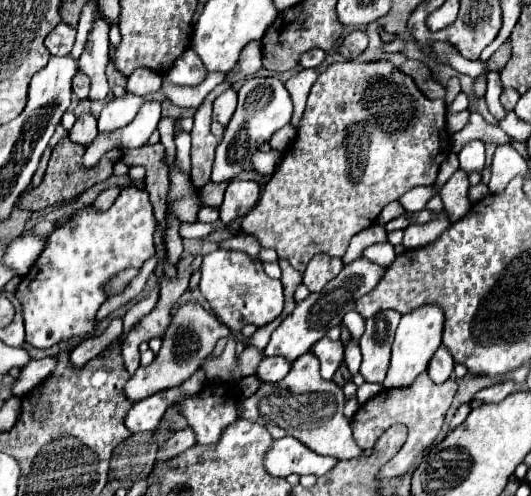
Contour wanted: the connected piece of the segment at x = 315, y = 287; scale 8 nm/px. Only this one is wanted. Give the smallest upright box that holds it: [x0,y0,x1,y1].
[303,254,341,292]

